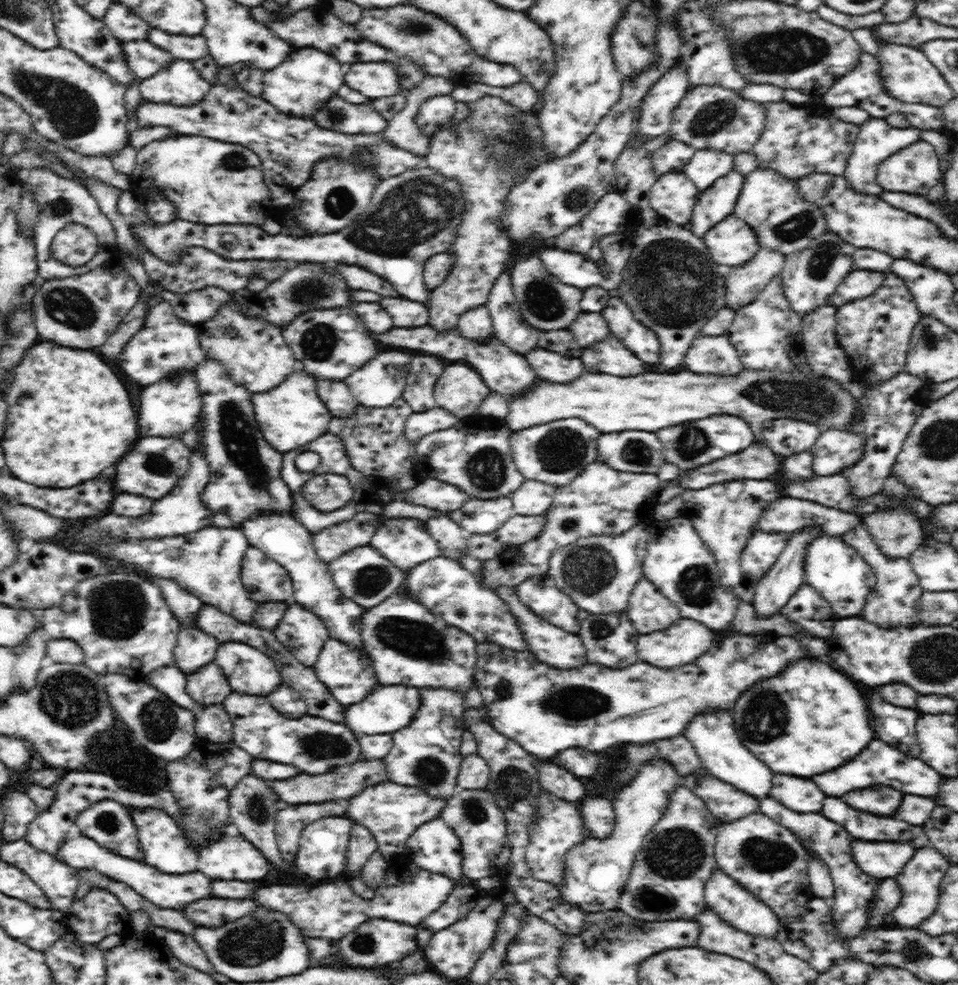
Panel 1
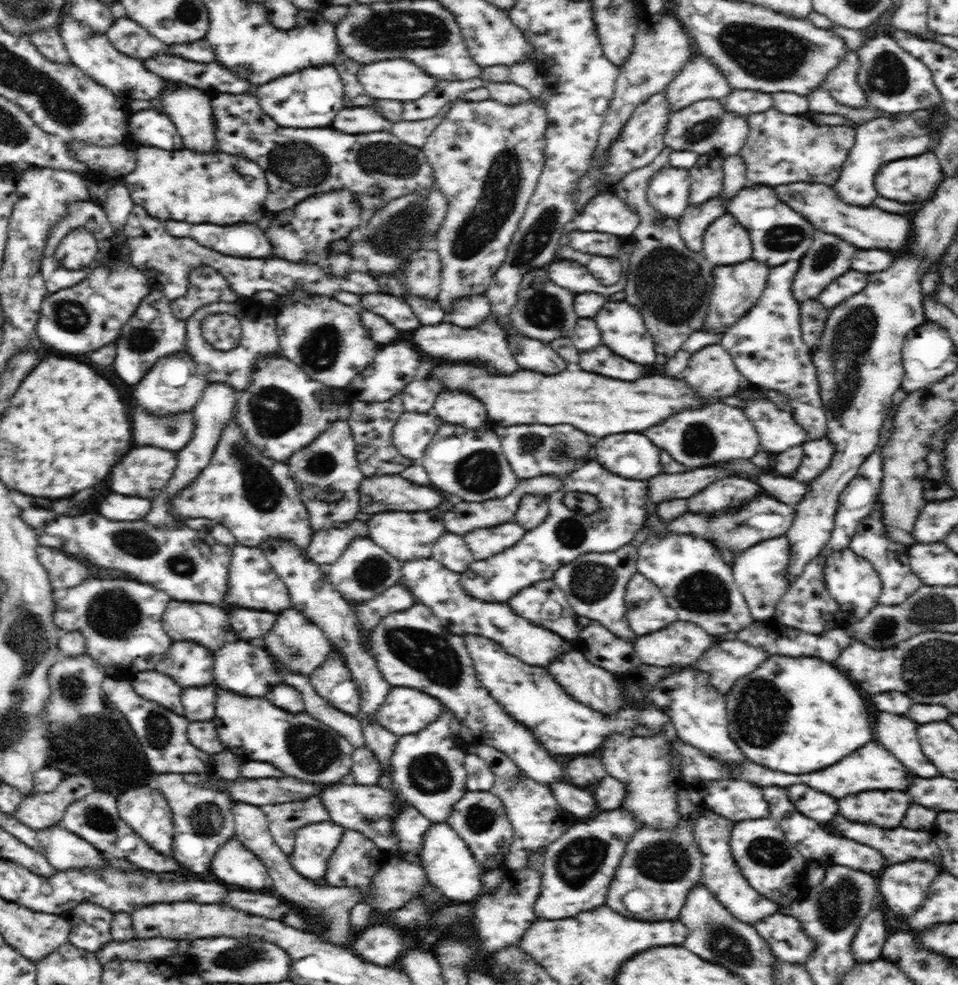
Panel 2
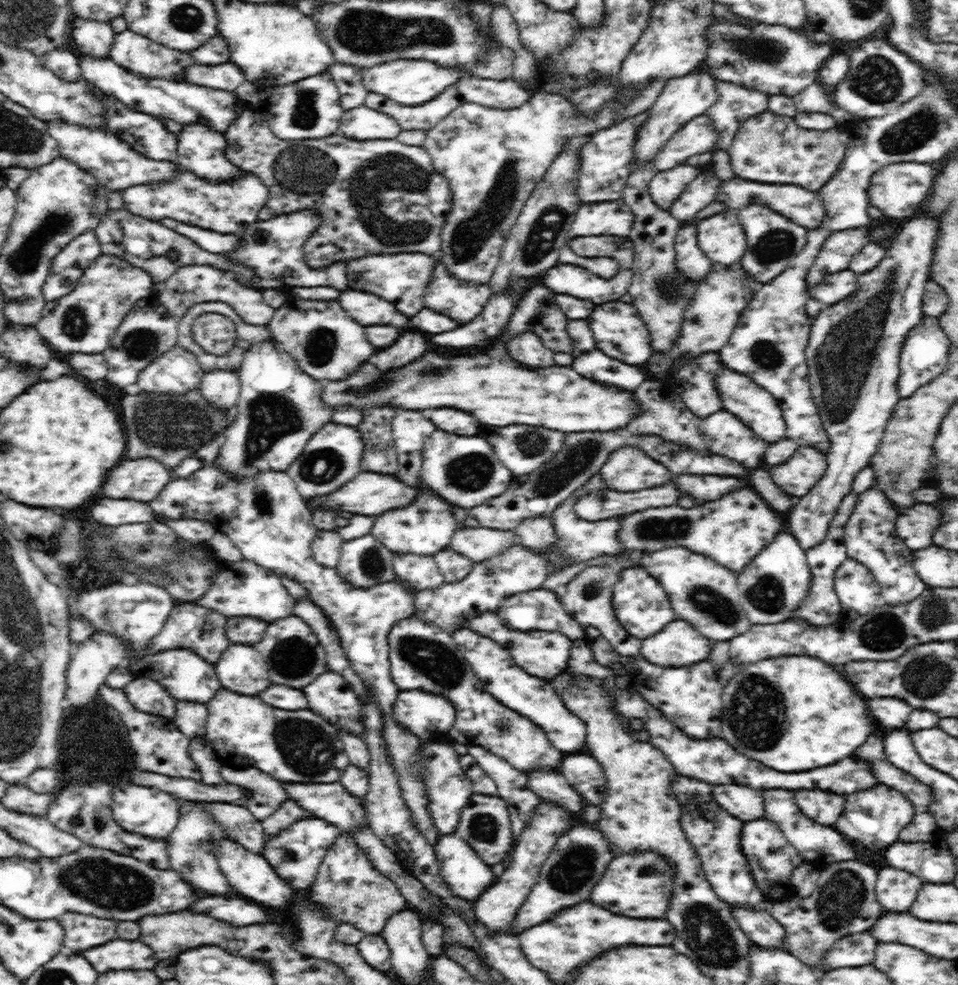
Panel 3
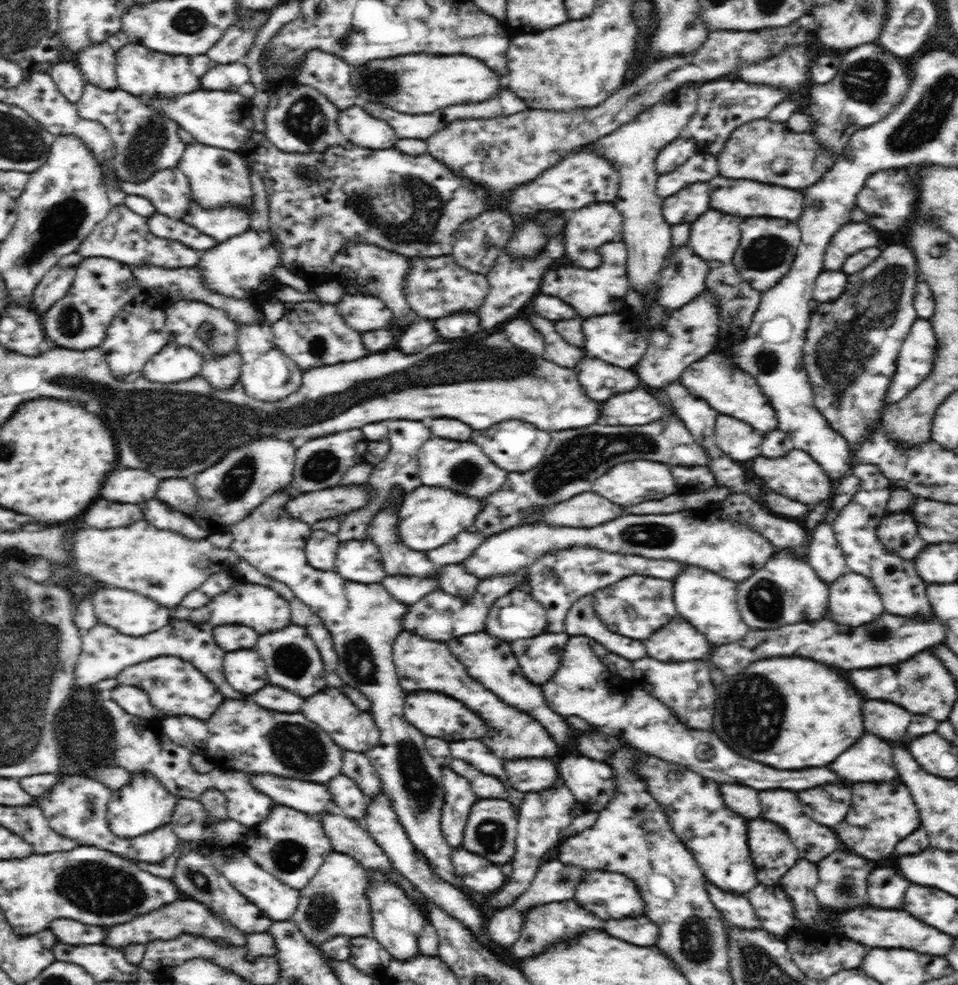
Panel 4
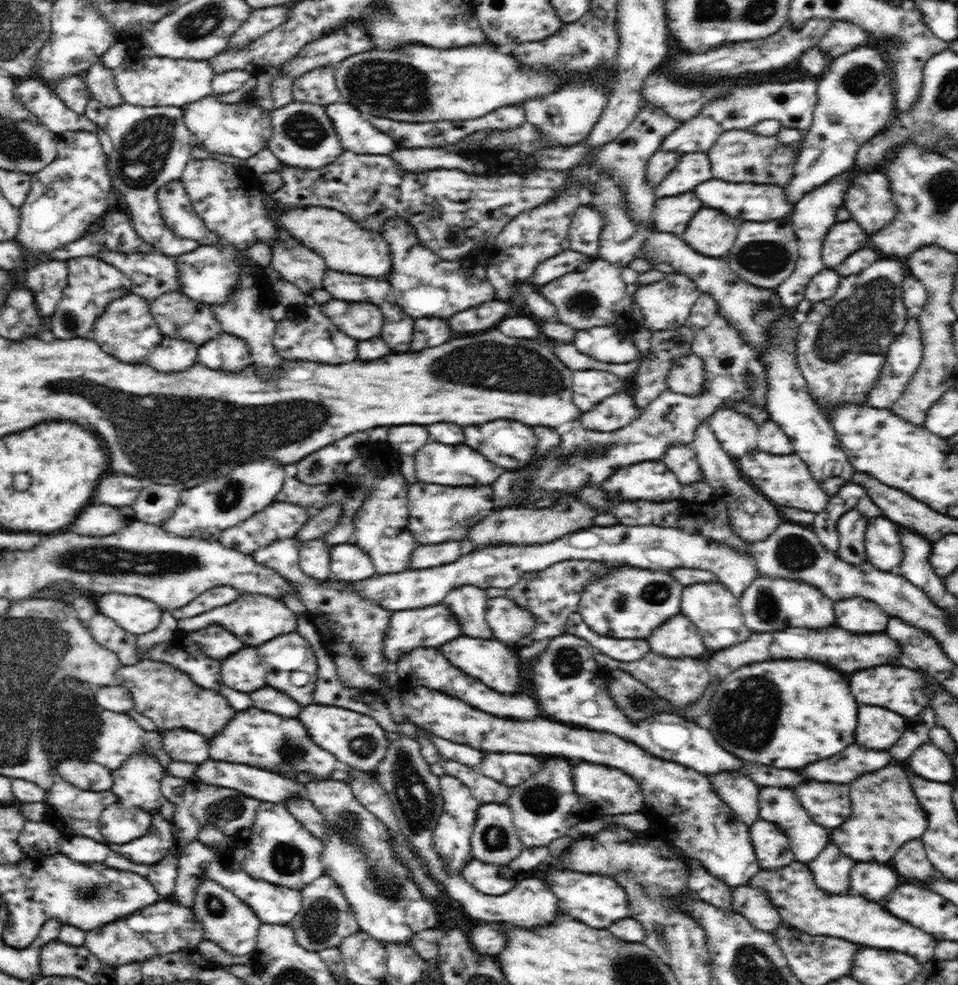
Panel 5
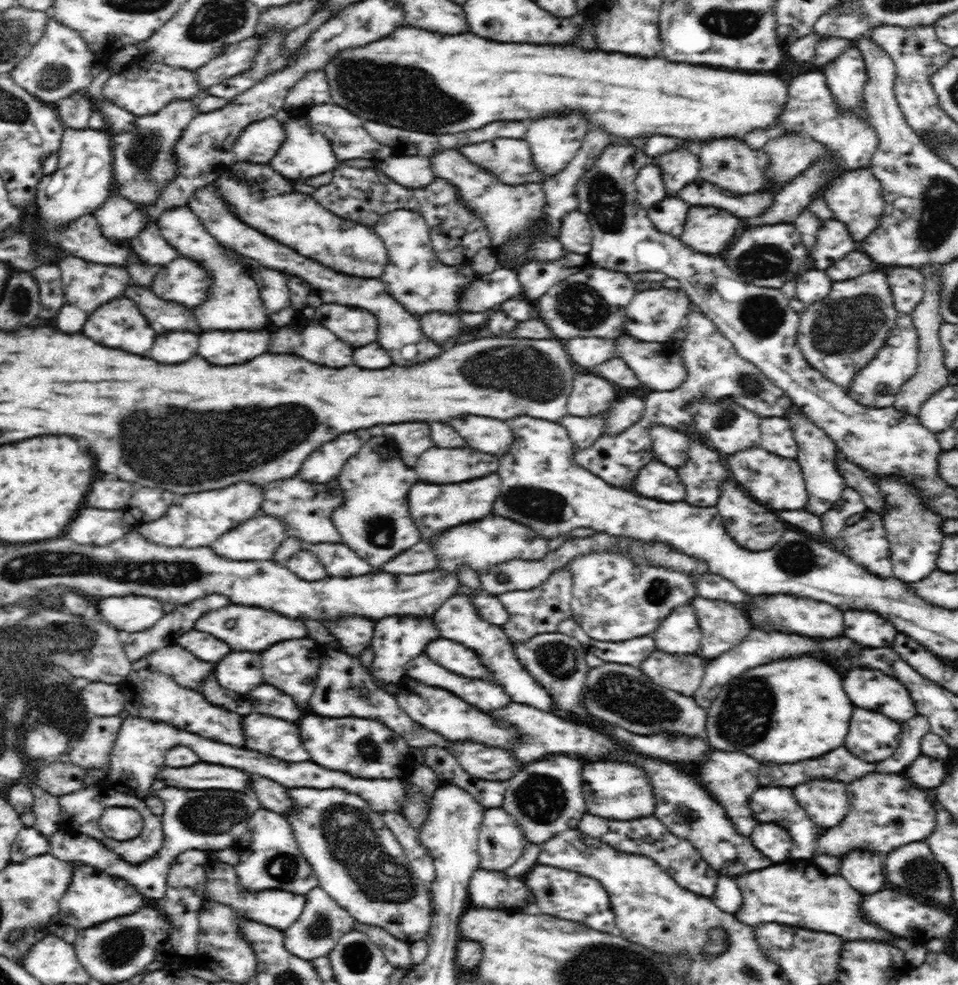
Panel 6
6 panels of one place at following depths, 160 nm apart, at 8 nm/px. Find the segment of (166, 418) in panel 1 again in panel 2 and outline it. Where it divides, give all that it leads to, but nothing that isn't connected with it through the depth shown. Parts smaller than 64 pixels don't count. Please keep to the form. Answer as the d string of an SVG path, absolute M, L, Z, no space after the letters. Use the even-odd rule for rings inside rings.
M185 350L174 355L168 355L157 360L152 370L140 381L134 390L136 402L156 418L166 418L168 415L180 414L192 410L194 404L200 400L209 382L200 373L192 356Z

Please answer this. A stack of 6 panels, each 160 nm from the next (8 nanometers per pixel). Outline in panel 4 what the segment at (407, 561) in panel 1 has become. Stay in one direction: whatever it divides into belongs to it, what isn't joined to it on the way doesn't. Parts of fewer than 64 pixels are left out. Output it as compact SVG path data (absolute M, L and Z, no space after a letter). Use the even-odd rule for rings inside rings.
M420 486L403 496L398 508L396 532L400 542L415 551L426 552L448 544L457 534L474 524L482 510L482 500L444 488Z

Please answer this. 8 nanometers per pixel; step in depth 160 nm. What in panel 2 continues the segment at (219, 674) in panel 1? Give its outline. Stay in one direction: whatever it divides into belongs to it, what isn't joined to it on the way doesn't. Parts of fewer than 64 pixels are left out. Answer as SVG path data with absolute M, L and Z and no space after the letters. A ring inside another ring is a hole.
M215 683L184 688L181 693L181 701L185 708L183 716L190 718L191 722L213 721L217 690L218 686Z

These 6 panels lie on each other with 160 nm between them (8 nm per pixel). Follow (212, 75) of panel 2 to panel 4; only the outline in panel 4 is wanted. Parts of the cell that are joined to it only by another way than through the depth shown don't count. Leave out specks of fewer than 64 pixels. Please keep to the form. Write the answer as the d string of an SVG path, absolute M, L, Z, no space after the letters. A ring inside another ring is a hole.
M236 61L232 64L217 64L208 69L200 78L202 89L237 92L244 83L250 80L250 72L246 65Z

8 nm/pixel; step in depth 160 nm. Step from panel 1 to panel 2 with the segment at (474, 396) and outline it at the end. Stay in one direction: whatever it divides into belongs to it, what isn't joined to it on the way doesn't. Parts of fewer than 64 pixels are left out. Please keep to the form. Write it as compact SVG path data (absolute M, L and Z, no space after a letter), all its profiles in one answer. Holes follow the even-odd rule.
M444 392L433 404L437 417L444 423L460 424L464 428L478 430L486 422L486 409L482 402L468 394Z

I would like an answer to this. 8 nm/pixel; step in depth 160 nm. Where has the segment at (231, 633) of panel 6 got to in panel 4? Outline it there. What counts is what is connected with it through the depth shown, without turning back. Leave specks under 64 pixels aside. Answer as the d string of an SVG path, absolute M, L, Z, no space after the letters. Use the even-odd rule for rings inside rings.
M233 574L233 584L218 596L212 596L212 600L200 606L200 608L184 608L182 604L176 604L171 608L172 620L192 620L192 622L208 622L213 626L220 624L240 624L249 626L259 634L268 634L280 628L286 628L291 624L291 606L288 600L282 598L274 589L252 584L243 578Z

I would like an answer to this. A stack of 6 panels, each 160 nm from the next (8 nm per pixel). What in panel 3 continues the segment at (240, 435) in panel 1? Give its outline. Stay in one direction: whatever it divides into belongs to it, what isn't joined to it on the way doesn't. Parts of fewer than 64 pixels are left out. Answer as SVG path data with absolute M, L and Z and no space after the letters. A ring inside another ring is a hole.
M212 464L193 472L188 478L174 479L168 486L164 486L164 492L156 496L156 500L149 502L156 516L162 519L196 519L210 522L216 532L222 532L234 542L248 560L254 560L262 568L267 568L280 576L289 576L297 580L309 592L309 598L327 616L331 626L338 633L345 657L349 660L352 670L362 680L362 685L369 686L373 700L382 711L382 723L384 723L384 743L388 749L388 757L392 759L396 775L398 775L398 787L405 798L406 806L411 812L412 822L415 827L426 837L427 843L434 848L439 831L432 824L432 817L428 814L428 795L425 795L425 783L416 771L412 771L412 764L418 759L418 750L422 748L423 741L412 735L406 728L402 728L393 720L392 704L396 702L396 696L400 689L392 682L390 675L390 659L388 646L388 632L392 626L405 617L413 616L415 601L413 591L404 583L390 581L377 584L375 587L358 588L344 582L334 568L328 568L318 564L313 559L311 544L318 528L313 523L313 514L307 507L307 500L298 492L295 482L287 472L258 472L256 476L235 476L228 473L220 464Z

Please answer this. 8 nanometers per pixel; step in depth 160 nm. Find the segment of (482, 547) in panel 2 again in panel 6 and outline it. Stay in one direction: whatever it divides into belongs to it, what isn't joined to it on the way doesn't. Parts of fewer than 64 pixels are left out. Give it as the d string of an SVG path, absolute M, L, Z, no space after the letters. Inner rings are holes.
M421 540L408 550L400 552L398 556L385 562L379 569L380 572L390 574L412 575L420 572L432 571L437 568L437 556L428 541Z

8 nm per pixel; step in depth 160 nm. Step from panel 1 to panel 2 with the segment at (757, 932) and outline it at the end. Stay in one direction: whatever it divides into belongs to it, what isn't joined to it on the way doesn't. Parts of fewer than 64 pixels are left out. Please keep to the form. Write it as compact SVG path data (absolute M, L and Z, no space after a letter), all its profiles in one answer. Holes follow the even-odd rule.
M708 808L704 812L700 811L700 816L694 826L696 844L700 846L700 853L704 854L703 878L700 880L700 884L712 892L716 899L728 909L733 918L742 923L753 925L776 913L779 908L775 902L752 888L746 881L746 877L742 875L740 868L736 867L736 861L733 860L728 845L729 836L732 834L732 824L734 822L724 820L714 811L710 812Z

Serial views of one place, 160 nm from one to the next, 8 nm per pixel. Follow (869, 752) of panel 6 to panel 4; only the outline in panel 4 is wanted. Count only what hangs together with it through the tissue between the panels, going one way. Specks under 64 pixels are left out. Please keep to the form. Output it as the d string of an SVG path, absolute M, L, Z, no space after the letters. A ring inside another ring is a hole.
M868 700L864 704L864 728L868 734L876 734L884 740L902 738L912 723L914 714L890 702Z

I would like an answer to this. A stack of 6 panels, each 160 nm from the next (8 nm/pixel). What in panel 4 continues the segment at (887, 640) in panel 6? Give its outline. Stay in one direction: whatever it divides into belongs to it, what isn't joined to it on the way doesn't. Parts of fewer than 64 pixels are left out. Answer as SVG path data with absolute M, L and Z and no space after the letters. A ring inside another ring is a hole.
M848 571L828 584L830 618L846 626L864 626L885 612L882 599L870 578Z

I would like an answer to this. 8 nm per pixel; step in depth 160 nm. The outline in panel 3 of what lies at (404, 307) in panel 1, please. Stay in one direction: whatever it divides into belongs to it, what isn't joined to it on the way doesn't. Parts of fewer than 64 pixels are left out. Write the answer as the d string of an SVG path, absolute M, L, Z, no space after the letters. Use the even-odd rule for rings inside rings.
M348 288L340 294L340 298L336 300L340 304L344 304L344 310L348 310L348 314L364 326L376 326L376 324L384 324L384 326L406 326L408 320L386 300L372 296L368 292L356 292Z

